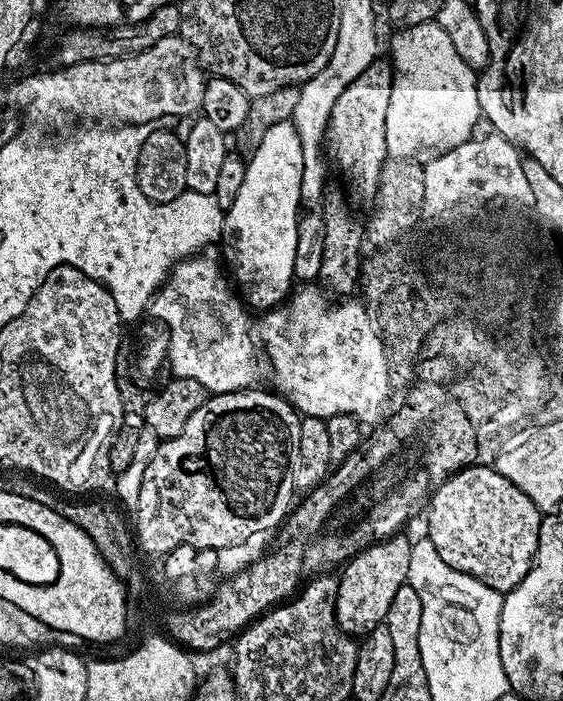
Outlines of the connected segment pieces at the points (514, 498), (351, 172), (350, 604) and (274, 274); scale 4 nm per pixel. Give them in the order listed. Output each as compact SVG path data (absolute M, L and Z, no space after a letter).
M473 463L471 466L461 467L453 471L448 481L441 483L431 493L427 503L426 517L428 516L428 532L426 539L438 550L442 562L462 574L470 574L478 578L486 586L507 594L511 588L516 588L526 578L532 568L532 559L536 557L538 542L540 541L541 509L537 508L522 490L518 490L502 474L496 472L495 467Z
M377 58L342 90L329 114L327 159L336 163L342 175L352 179L353 194L361 196L364 202L371 201L375 196L380 171L385 160L389 159L386 150L386 110L390 110L391 89L392 65L387 59Z
M397 534L379 542L369 543L369 548L364 548L355 553L343 565L344 573L339 573L335 593L334 619L337 628L345 634L367 633L387 617L390 602L399 588L405 587L408 579L408 558L412 549L409 537Z
M283 120L278 122L278 126L270 126L270 131L263 136L258 150L254 150L254 154L247 157L246 163L246 178L242 178L238 198L234 198L234 202L224 213L224 231L220 234L219 243L224 244L223 263L245 305L252 310L267 310L284 303L294 284L294 250L298 250L303 172L302 146L294 124Z

